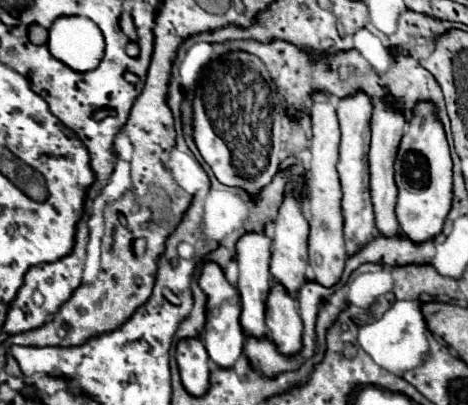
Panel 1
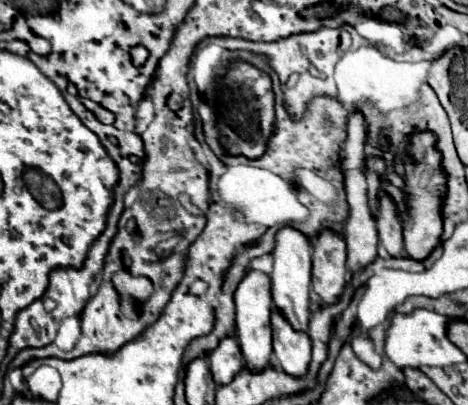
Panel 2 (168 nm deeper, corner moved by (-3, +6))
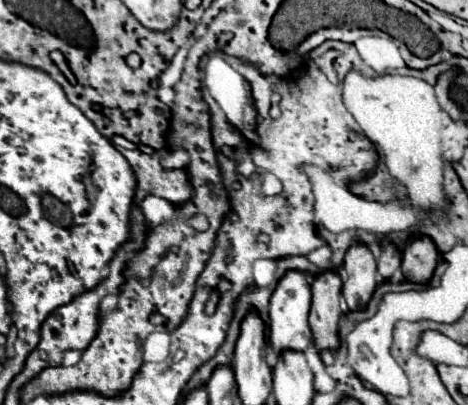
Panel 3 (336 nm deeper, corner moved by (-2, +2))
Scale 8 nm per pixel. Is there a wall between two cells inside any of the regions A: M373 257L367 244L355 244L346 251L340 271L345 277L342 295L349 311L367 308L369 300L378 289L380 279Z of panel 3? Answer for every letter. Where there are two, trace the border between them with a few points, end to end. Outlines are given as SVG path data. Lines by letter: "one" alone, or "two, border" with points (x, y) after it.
A: one

